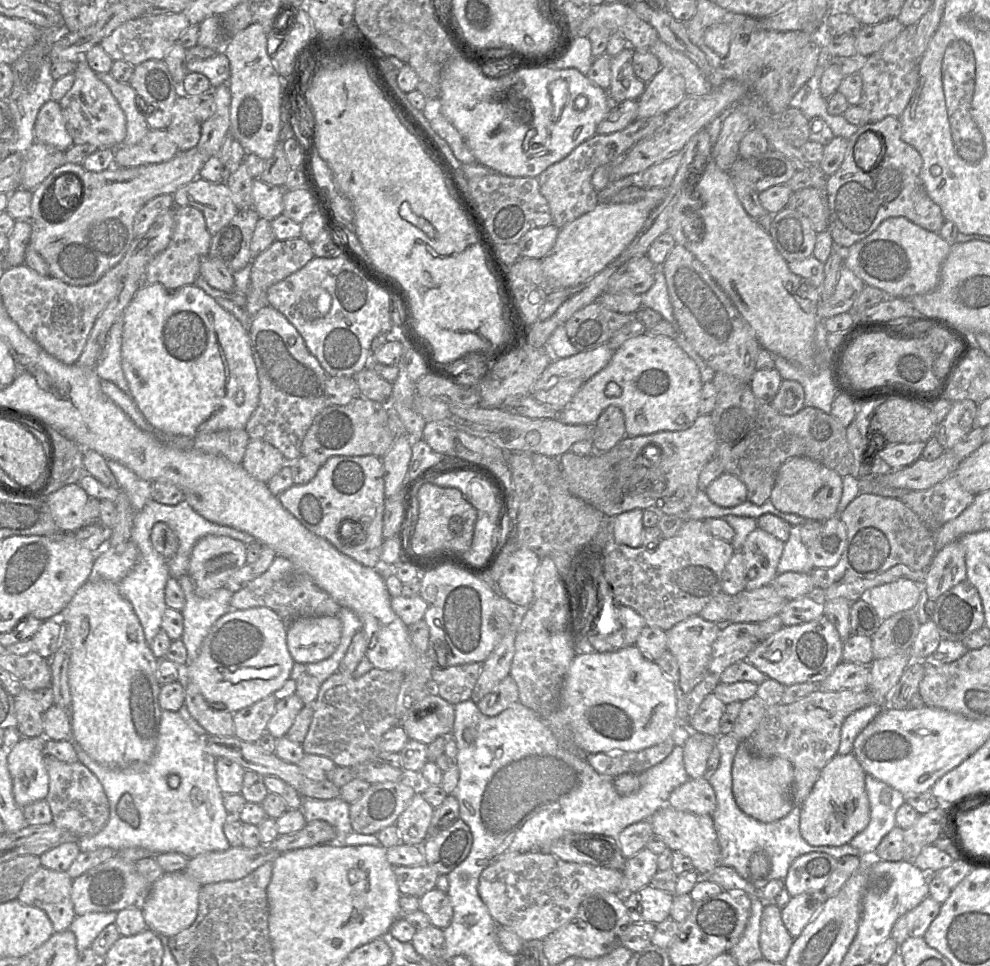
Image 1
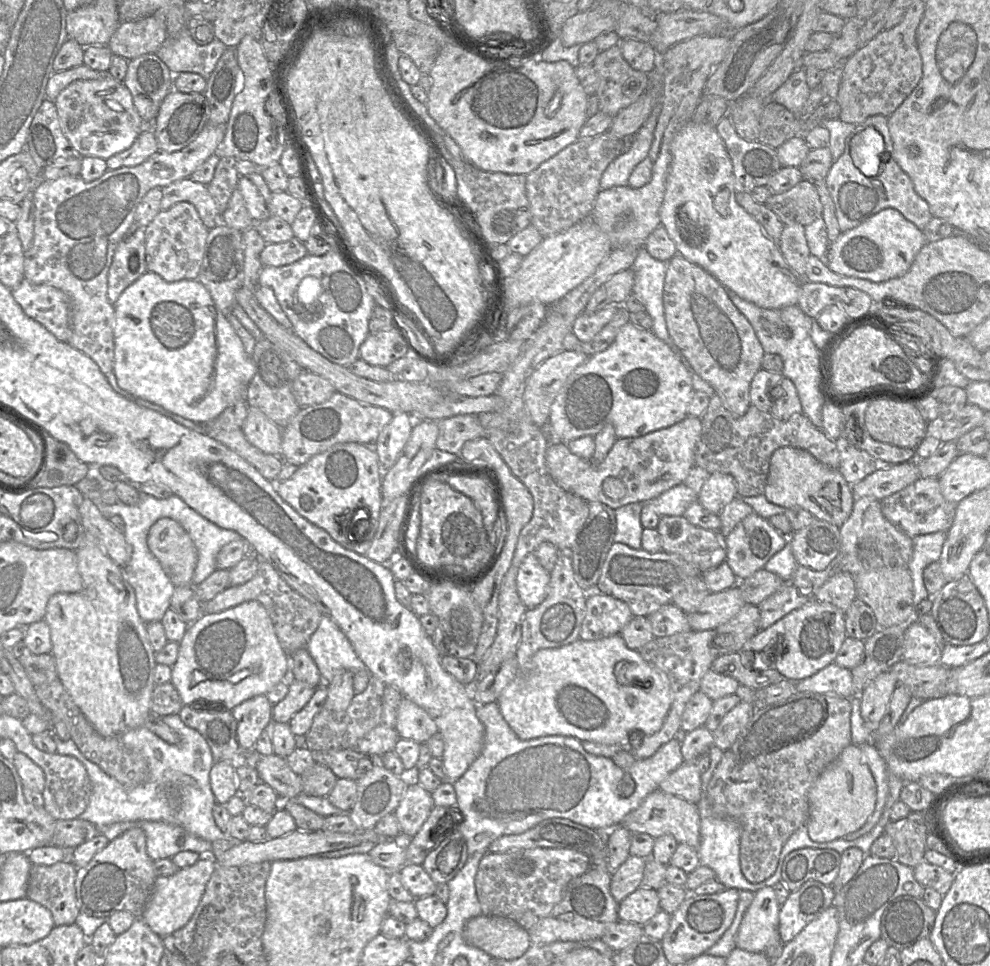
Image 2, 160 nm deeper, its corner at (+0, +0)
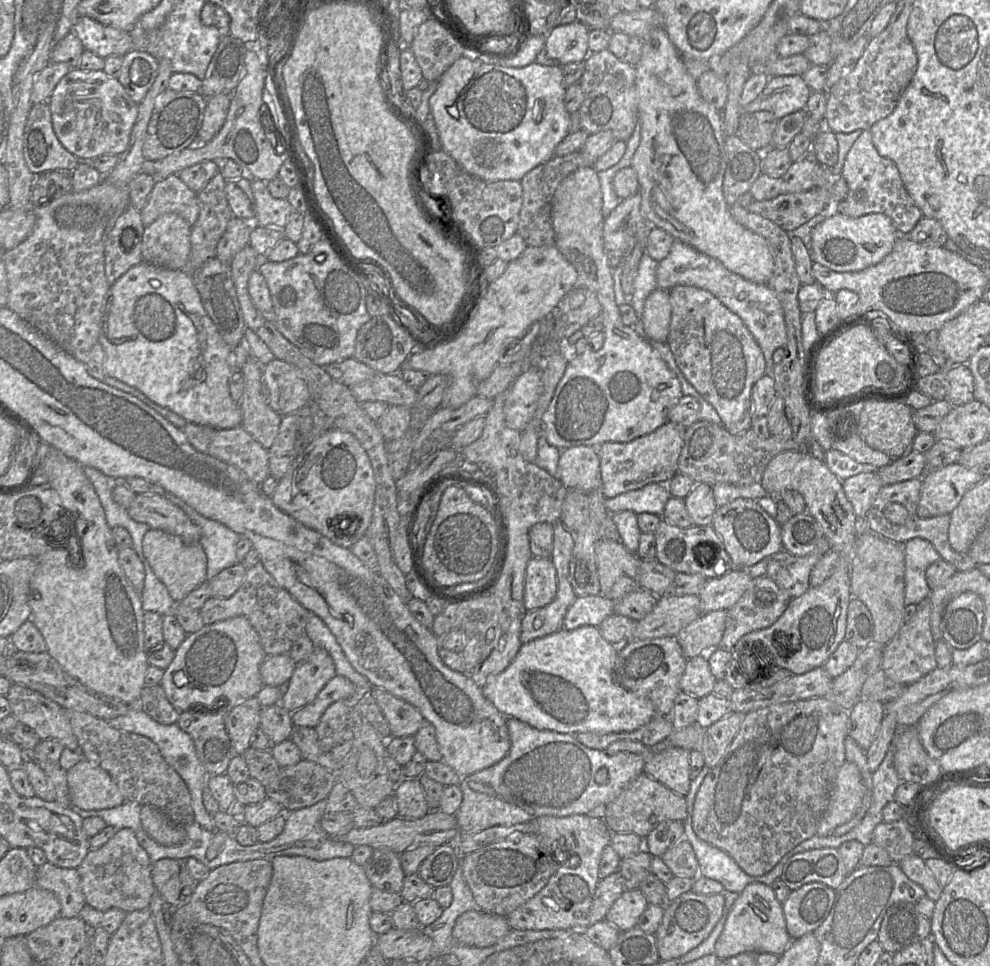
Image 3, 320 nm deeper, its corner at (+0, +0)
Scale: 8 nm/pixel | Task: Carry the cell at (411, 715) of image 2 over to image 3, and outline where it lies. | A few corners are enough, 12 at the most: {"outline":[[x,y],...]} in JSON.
{"outline":[[379,687],[371,692],[392,737],[413,737],[424,717],[413,705]]}

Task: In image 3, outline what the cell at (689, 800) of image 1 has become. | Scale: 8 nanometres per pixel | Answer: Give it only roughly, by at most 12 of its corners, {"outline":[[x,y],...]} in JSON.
{"outline":[[619,740],[605,750],[644,756],[644,773],[686,796],[690,751]]}

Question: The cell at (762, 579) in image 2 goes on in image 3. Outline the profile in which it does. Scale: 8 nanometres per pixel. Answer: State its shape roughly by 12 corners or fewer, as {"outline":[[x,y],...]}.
{"outline":[[741,568],[707,579],[701,613],[729,609],[752,579]]}

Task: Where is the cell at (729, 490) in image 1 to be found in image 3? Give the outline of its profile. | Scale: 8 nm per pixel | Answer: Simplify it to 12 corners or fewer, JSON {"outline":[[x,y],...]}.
{"outline":[[697,483],[684,498],[695,526],[712,524],[711,485]]}

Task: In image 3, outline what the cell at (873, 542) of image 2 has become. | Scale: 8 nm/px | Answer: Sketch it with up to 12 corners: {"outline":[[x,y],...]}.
{"outline":[[781,549],[767,559],[766,576],[792,598],[809,588],[820,553]]}

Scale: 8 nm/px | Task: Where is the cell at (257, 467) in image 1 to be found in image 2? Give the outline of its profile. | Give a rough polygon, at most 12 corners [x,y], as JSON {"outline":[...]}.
{"outline":[[247,408],[241,428],[264,454],[279,456],[282,429],[260,410]]}

